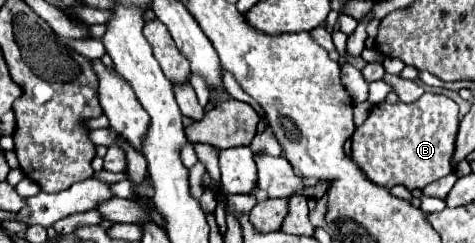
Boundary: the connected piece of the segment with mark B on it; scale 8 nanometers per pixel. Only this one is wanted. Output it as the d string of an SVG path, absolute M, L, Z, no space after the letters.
M425 93L415 103L379 103L351 137L351 157L363 175L385 189L403 185L409 191L425 189L429 183L453 173L451 157L459 127L459 107L445 95Z

